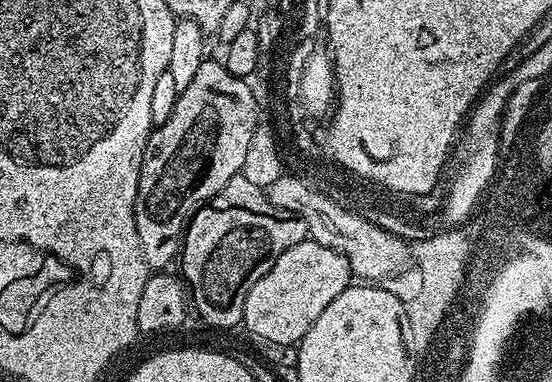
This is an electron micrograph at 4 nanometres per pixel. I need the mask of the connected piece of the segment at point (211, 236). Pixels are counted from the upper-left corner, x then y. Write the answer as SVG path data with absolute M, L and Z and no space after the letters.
M242 175L229 179L225 187L191 216L181 242L182 280L189 290L193 309L215 329L242 326L245 295L253 283L297 243L308 240L305 218L275 207L266 192Z

